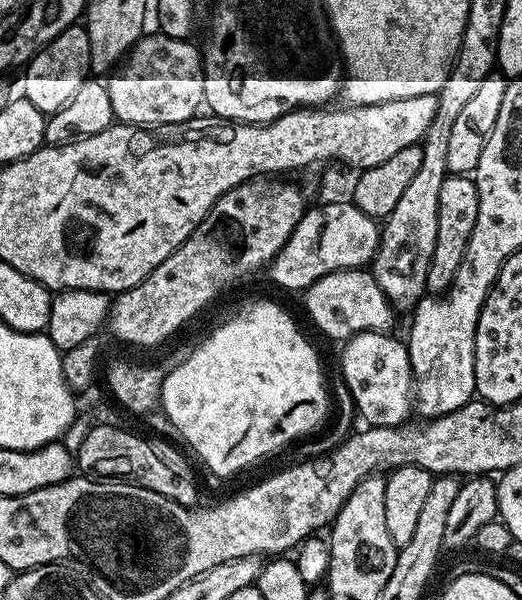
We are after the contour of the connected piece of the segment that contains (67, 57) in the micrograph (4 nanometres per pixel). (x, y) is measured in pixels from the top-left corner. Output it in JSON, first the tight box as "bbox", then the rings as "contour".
{"bbox":[23,25,91,117],"contour":[[[74,25],[63,29],[55,41],[51,41],[23,68],[25,74],[25,91],[23,98],[31,101],[46,117],[54,115],[71,97],[75,97],[79,85],[91,75],[91,41],[84,26]]]}

